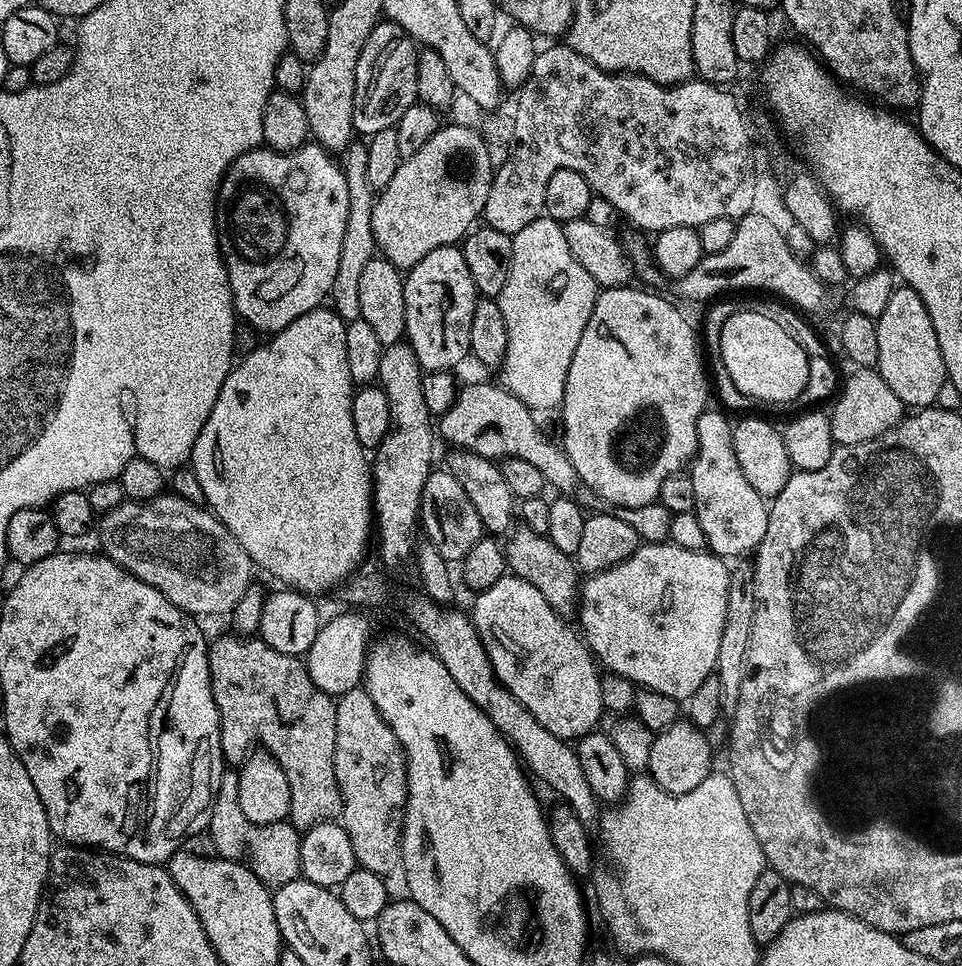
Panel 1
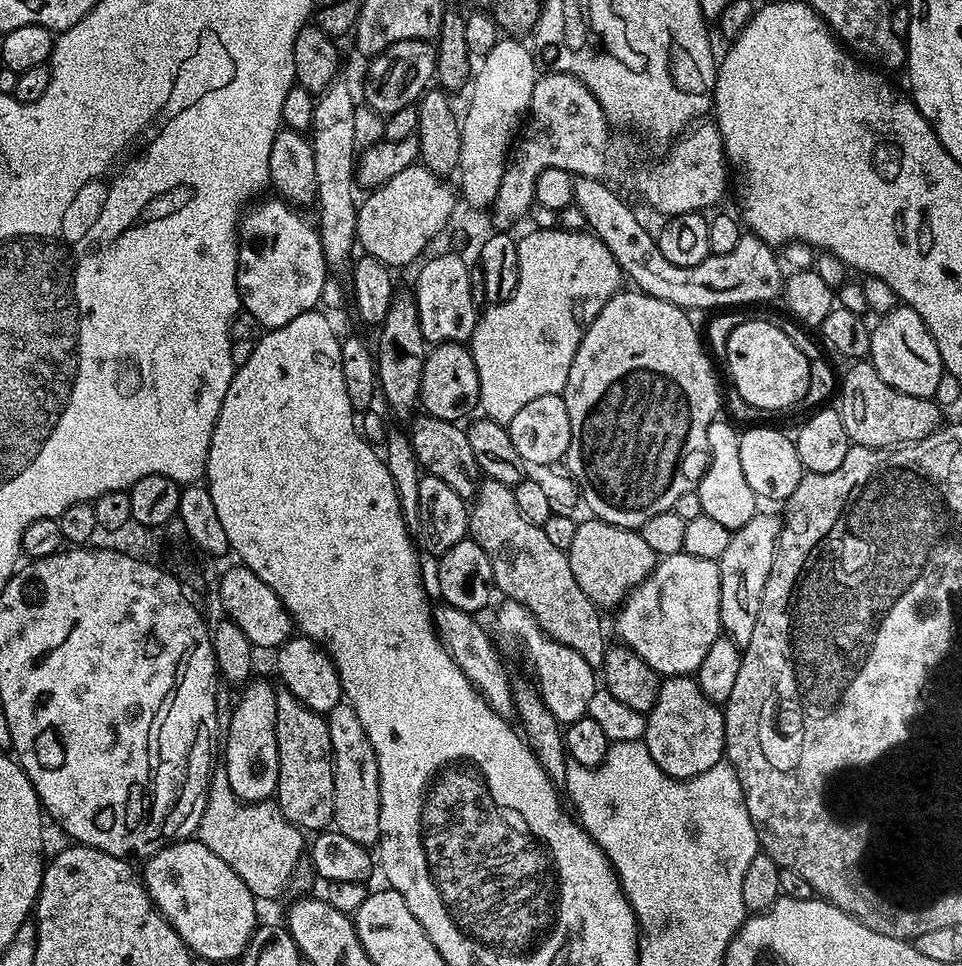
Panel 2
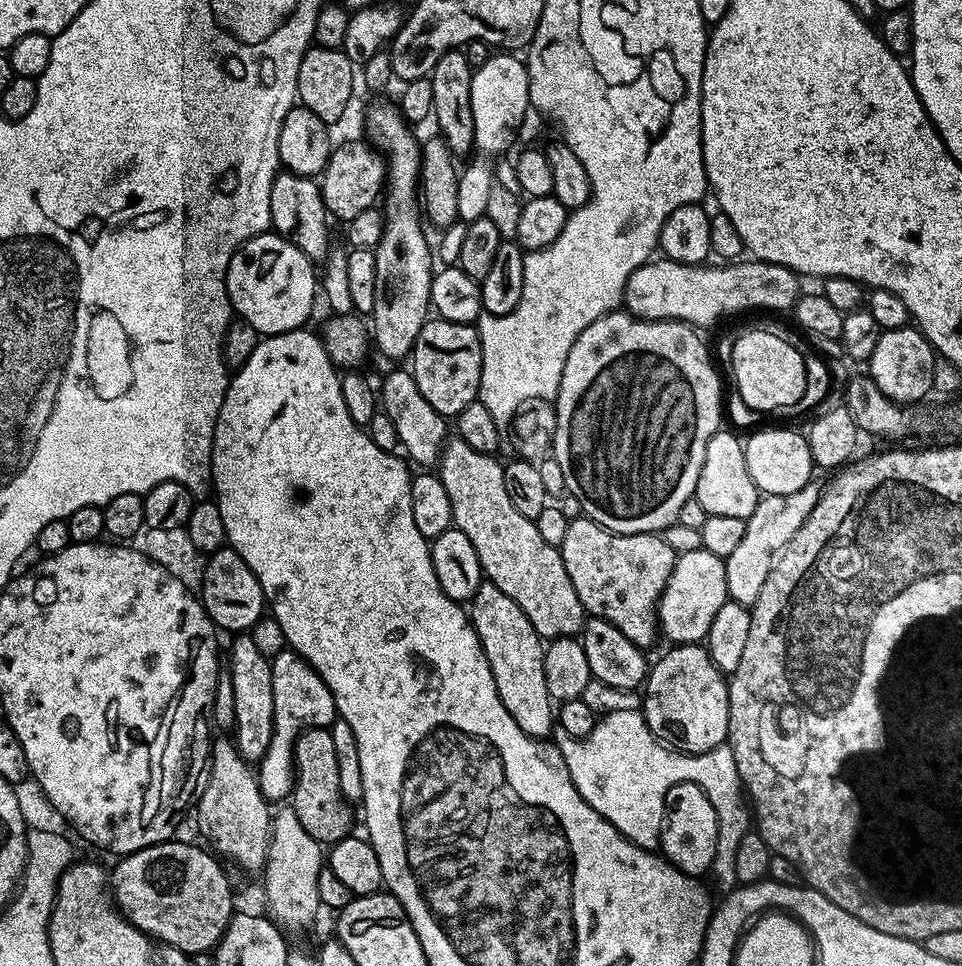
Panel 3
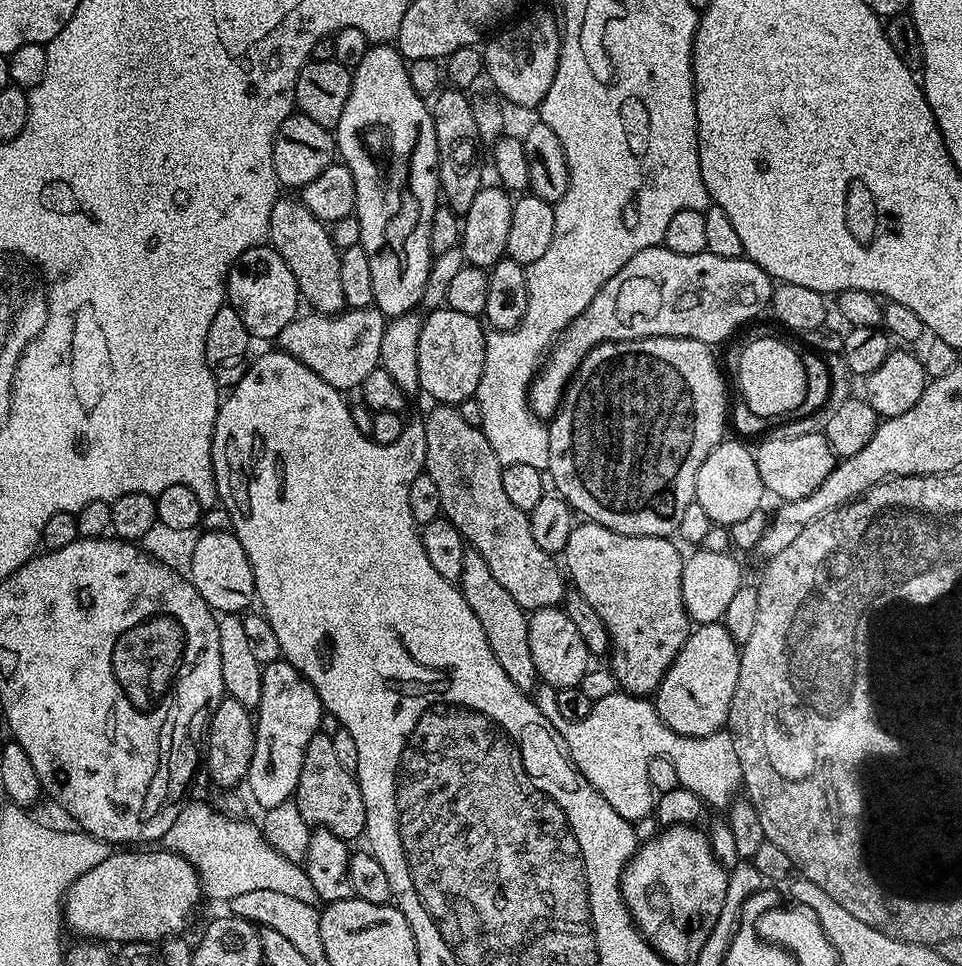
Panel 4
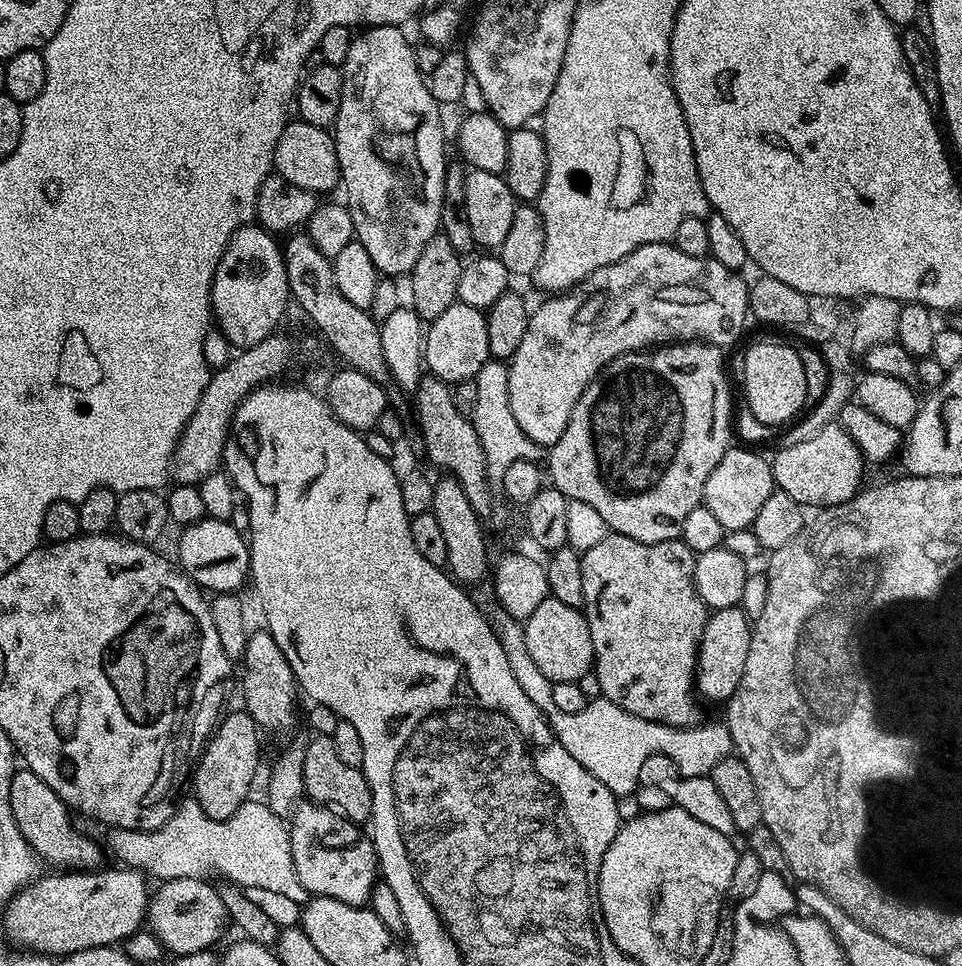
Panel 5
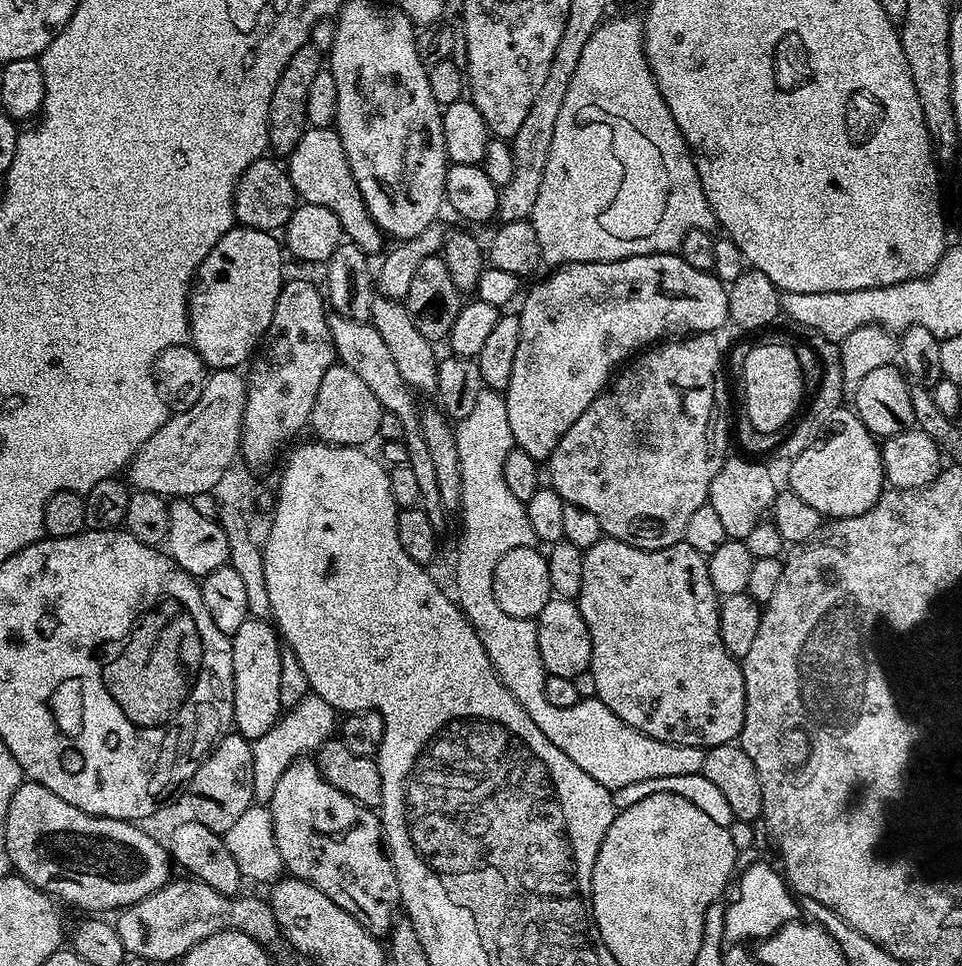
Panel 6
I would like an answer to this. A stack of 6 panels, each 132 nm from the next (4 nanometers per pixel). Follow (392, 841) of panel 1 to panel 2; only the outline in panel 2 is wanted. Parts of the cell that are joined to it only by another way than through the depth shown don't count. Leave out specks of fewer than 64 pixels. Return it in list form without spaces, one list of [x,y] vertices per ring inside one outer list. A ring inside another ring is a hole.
[[[335,704],[326,714],[332,747],[332,773],[334,774],[334,814],[332,824],[335,831],[346,834],[346,838],[371,849],[380,843],[380,783],[378,782],[378,758],[358,714],[347,704]]]

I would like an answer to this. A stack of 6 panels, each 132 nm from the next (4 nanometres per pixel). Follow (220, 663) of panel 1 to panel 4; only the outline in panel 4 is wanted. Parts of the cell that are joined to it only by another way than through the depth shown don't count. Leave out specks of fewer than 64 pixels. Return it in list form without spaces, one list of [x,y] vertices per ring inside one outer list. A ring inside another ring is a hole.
[[[327,731],[317,732],[306,746],[306,758],[302,758],[302,774],[298,778],[294,799],[298,810],[302,810],[302,818],[306,818],[313,829],[325,828],[330,834],[349,842],[365,835],[366,806],[360,781],[336,757],[334,742]]]

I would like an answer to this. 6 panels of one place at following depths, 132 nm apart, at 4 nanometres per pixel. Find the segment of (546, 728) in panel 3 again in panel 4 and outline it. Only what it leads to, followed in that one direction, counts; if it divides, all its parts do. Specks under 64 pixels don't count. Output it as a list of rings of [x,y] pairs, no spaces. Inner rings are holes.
[[[465,551],[458,587],[462,598],[466,598],[466,606],[470,606],[478,617],[478,623],[486,633],[486,642],[490,642],[490,650],[494,650],[494,658],[498,658],[498,666],[506,670],[506,678],[510,678],[510,682],[514,682],[521,692],[531,693],[537,687],[538,677],[534,658],[530,655],[529,613],[520,608],[514,598],[510,598],[498,578],[494,578],[490,566],[486,566],[486,558],[477,552]]]

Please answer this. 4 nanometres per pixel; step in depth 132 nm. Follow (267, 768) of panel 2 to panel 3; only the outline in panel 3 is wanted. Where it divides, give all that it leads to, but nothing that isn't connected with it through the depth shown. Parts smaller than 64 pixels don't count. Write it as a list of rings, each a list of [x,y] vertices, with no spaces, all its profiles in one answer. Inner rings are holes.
[[[251,635],[235,637],[232,649],[228,652],[226,674],[234,686],[234,743],[236,751],[247,762],[258,762],[270,746],[274,734],[274,682],[272,681],[271,659],[251,640]]]

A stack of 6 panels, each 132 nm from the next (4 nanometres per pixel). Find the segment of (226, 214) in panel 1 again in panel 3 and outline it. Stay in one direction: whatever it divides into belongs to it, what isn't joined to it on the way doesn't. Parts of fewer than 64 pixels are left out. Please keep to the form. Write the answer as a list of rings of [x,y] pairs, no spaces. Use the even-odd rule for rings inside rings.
[[[269,230],[260,236],[247,240],[230,258],[230,266],[224,275],[228,297],[232,303],[233,313],[240,316],[261,337],[277,336],[283,332],[292,332],[305,327],[312,316],[312,307],[318,300],[318,268],[313,260],[306,258],[302,250],[292,243],[287,236]]]

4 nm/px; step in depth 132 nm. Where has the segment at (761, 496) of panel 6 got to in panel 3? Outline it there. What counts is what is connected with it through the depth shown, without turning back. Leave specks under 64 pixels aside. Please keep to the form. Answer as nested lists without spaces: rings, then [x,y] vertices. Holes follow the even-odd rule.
[[[718,430],[714,433],[706,446],[706,458],[702,462],[702,474],[698,474],[694,499],[702,502],[702,510],[706,510],[710,516],[723,514],[746,521],[750,518],[750,514],[754,514],[754,506],[758,506],[762,494],[754,486],[750,470],[746,470],[741,437],[736,437],[739,435],[735,431],[724,431]]]

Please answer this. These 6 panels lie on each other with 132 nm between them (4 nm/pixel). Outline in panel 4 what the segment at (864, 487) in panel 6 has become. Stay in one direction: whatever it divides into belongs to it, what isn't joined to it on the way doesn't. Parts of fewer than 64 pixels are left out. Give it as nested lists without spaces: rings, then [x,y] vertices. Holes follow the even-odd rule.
[[[823,432],[802,434],[802,438],[789,438],[783,434],[769,435],[759,441],[760,448],[755,449],[758,462],[758,474],[762,474],[762,482],[769,493],[780,496],[781,501],[806,498],[826,482],[826,474],[835,468],[838,458]]]

